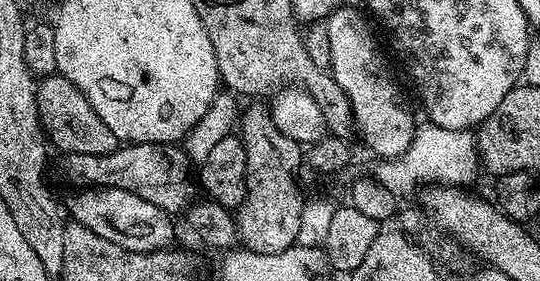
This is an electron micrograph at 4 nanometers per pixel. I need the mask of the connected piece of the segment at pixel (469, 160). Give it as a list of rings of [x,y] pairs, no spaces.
[[[432,123],[416,126],[411,147],[403,155],[392,158],[388,163],[381,163],[375,172],[379,183],[387,187],[397,198],[404,198],[404,193],[412,185],[420,186],[428,181],[472,186],[472,181],[479,173],[477,143],[472,132],[463,129],[444,129]]]

